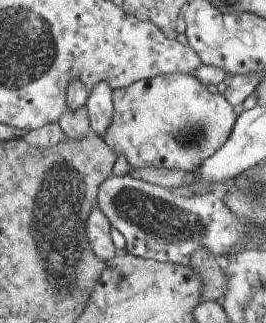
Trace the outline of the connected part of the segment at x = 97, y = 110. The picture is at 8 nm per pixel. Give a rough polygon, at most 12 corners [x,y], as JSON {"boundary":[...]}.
{"boundary":[[108,82],[92,88],[87,104],[91,128],[102,138],[115,115]]}

